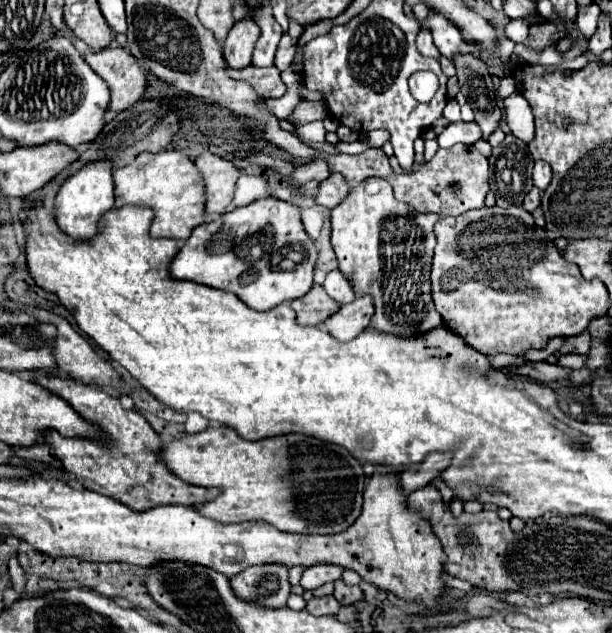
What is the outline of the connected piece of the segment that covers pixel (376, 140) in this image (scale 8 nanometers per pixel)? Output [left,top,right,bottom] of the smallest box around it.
[362,129,388,147]

